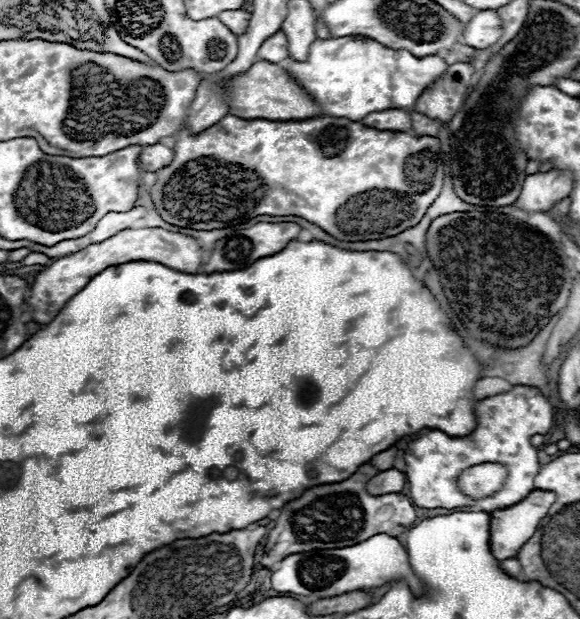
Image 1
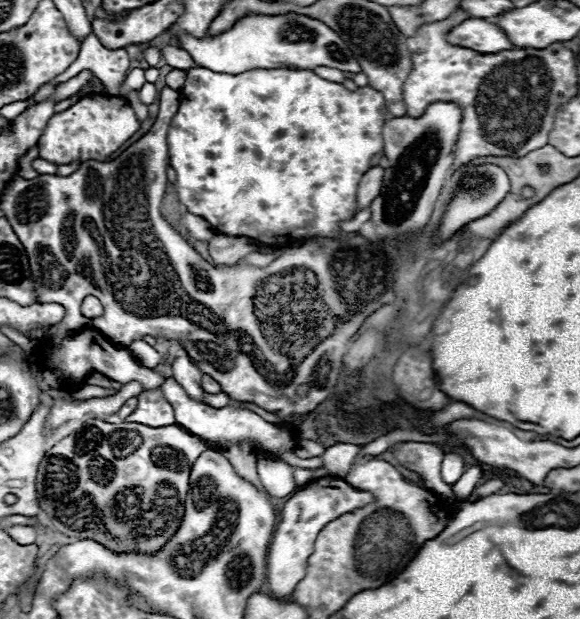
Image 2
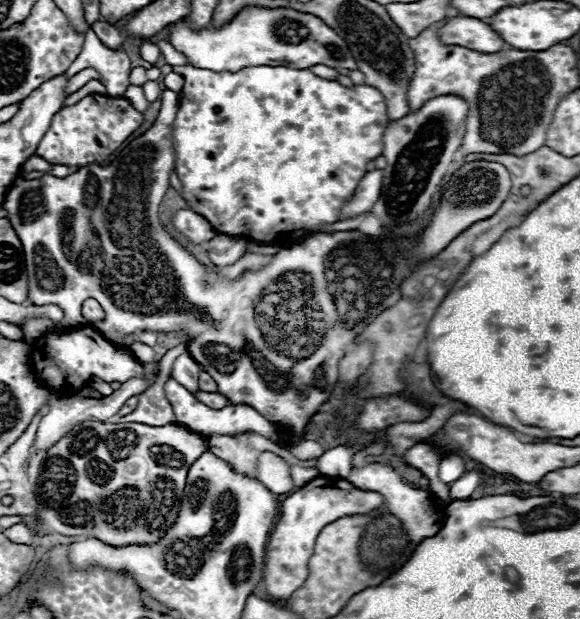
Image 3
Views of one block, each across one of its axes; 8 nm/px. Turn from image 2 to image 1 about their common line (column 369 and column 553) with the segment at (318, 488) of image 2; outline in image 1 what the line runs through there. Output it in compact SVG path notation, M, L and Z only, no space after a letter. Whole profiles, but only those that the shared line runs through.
M534 490L530 492L524 500L520 500L518 504L504 508L504 510L494 510L490 514L490 550L498 560L506 560L506 558L516 558L518 550L522 544L526 544L532 534L536 532L540 520L548 514L550 506L556 502L556 494L554 492L546 492L546 490Z

